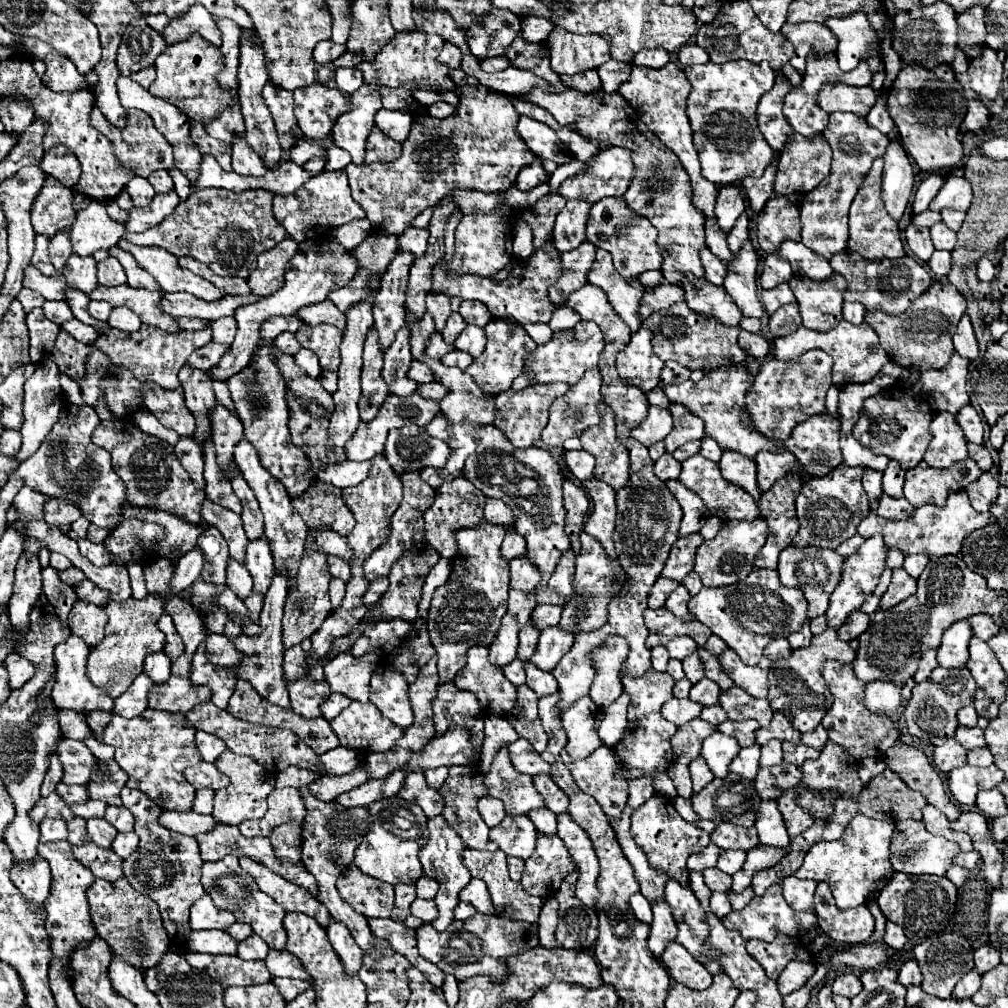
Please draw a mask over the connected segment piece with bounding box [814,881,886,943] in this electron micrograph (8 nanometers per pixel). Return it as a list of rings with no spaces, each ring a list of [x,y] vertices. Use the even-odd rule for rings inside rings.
[[[826,881],[818,883],[816,895],[814,895],[814,907],[818,913],[820,929],[828,937],[838,941],[848,941],[848,943],[866,941],[874,933],[874,919],[876,919],[876,935],[884,935],[886,917],[882,915],[876,903],[866,903],[866,905],[846,909],[846,911],[838,909]]]

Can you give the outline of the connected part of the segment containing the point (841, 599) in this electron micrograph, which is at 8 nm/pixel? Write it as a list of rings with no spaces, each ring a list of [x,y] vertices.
[[[876,533],[876,535],[868,537],[868,539],[862,543],[862,547],[860,547],[854,555],[850,555],[850,557],[844,561],[842,579],[840,579],[838,587],[834,589],[834,593],[832,593],[832,597],[830,597],[830,607],[828,607],[828,611],[826,611],[828,627],[840,629],[842,623],[846,621],[846,617],[848,617],[852,611],[860,609],[862,603],[866,601],[866,597],[872,595],[872,591],[874,591],[874,587],[878,585],[880,575],[882,575],[882,571],[884,571],[884,567],[886,567],[886,553],[888,553],[888,547],[886,547],[886,543],[882,541],[882,535]]]

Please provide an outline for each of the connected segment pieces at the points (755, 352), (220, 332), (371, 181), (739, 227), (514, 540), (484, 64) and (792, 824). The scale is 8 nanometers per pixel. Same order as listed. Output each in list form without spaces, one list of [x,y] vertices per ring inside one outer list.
[[[740,331],[740,337],[738,337],[738,345],[742,349],[746,349],[748,355],[752,355],[754,359],[764,359],[768,353],[770,353],[770,345],[768,341],[762,337],[762,335],[756,335],[756,333],[748,333],[748,331]]]
[[[220,317],[218,321],[210,321],[210,329],[214,331],[214,341],[230,345],[236,335],[236,321],[234,317]]]
[[[484,85],[476,87],[462,87],[462,95],[466,95],[466,103],[460,103],[458,113],[446,119],[422,117],[416,119],[410,131],[410,137],[402,143],[402,155],[392,163],[362,163],[362,165],[348,165],[346,175],[350,181],[354,201],[364,209],[366,217],[374,225],[374,233],[386,235],[402,235],[414,221],[418,213],[428,207],[434,207],[444,195],[452,193],[454,189],[476,189],[482,193],[506,191],[514,187],[514,181],[530,161],[534,161],[534,153],[526,147],[522,137],[516,131],[518,113],[504,93],[488,91]]]
[[[742,215],[742,217],[738,217],[734,229],[728,233],[730,251],[738,253],[746,241],[748,241],[748,221],[746,221],[746,215]]]
[[[510,531],[510,533],[504,537],[504,543],[502,543],[502,547],[500,547],[500,555],[502,555],[506,561],[524,557],[524,555],[526,555],[526,541],[524,541],[524,537],[518,535],[516,531]]]
[[[502,55],[502,57],[490,57],[490,61],[480,61],[480,67],[490,73],[490,71],[502,71],[510,67],[510,61]]]
[[[790,787],[786,789],[786,793],[782,793],[778,799],[776,799],[776,805],[784,817],[784,823],[786,823],[786,829],[788,829],[788,835],[790,837],[796,837],[798,833],[806,831],[812,823],[814,823],[814,815],[812,813],[806,813],[798,801],[798,789],[796,787]]]

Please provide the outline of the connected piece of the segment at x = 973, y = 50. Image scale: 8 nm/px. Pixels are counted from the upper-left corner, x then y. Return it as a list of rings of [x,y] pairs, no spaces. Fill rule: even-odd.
[[[974,5],[966,13],[958,15],[958,49],[964,51],[966,59],[978,59],[982,53],[982,45],[986,43],[986,23],[984,23],[984,7]]]

